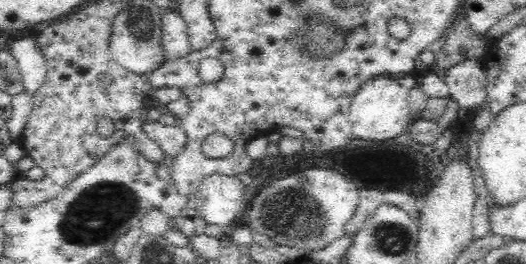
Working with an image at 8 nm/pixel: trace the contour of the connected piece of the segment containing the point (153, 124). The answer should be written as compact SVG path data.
M146 119L142 122L142 130L145 131L149 140L159 144L164 156L175 158L184 151L186 134L179 124L163 125L157 119Z

